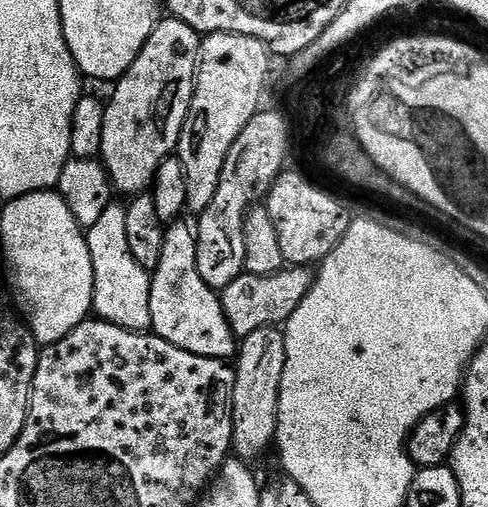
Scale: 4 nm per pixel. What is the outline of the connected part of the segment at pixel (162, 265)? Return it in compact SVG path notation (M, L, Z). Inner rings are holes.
M184 219L173 221L165 228L162 259L158 259L158 267L151 270L151 332L166 339L166 343L174 343L174 347L185 347L190 343L198 355L228 361L238 352L238 338L226 319L220 293L206 287L202 275L198 275L196 230L186 222Z

